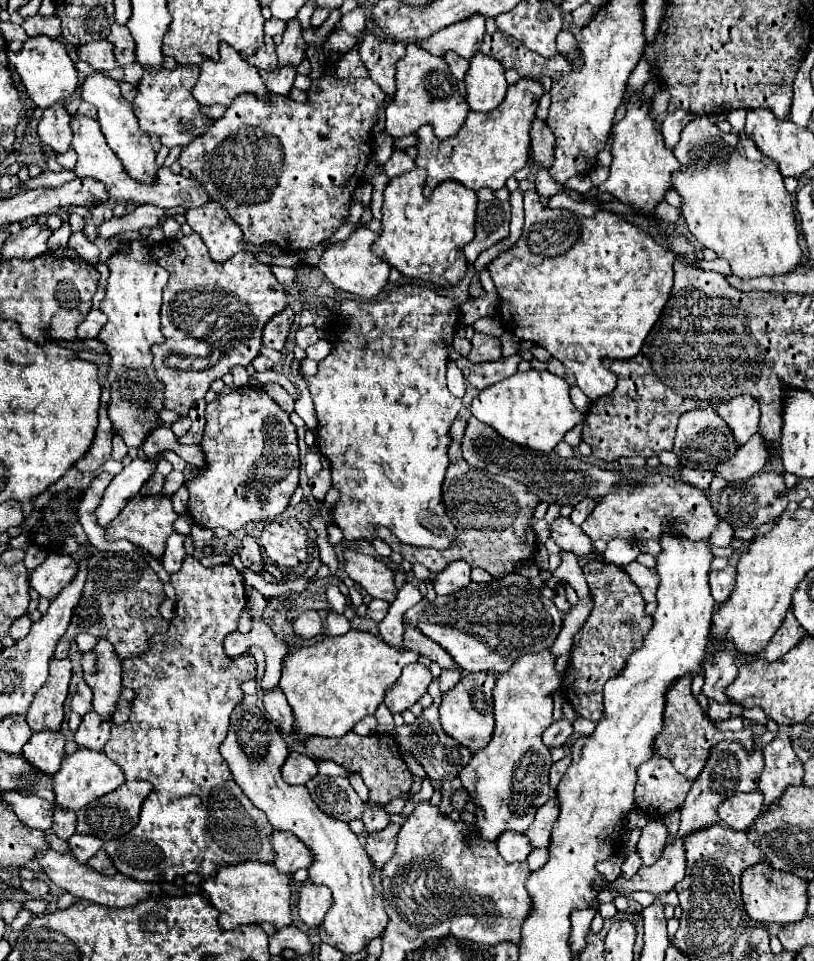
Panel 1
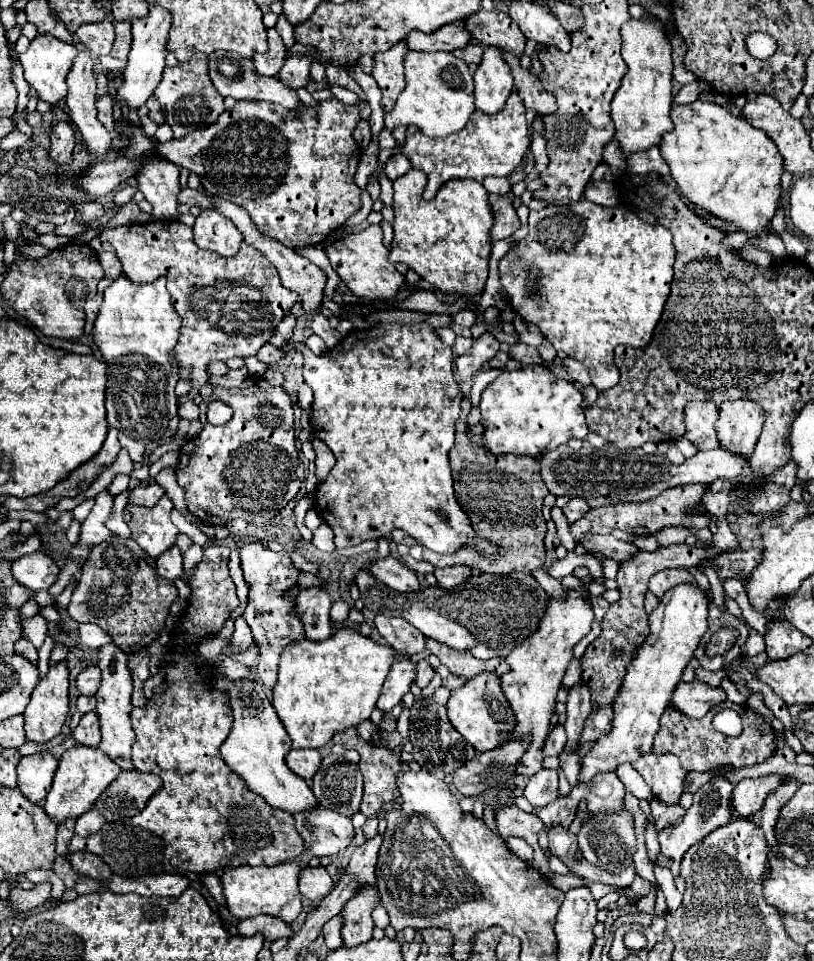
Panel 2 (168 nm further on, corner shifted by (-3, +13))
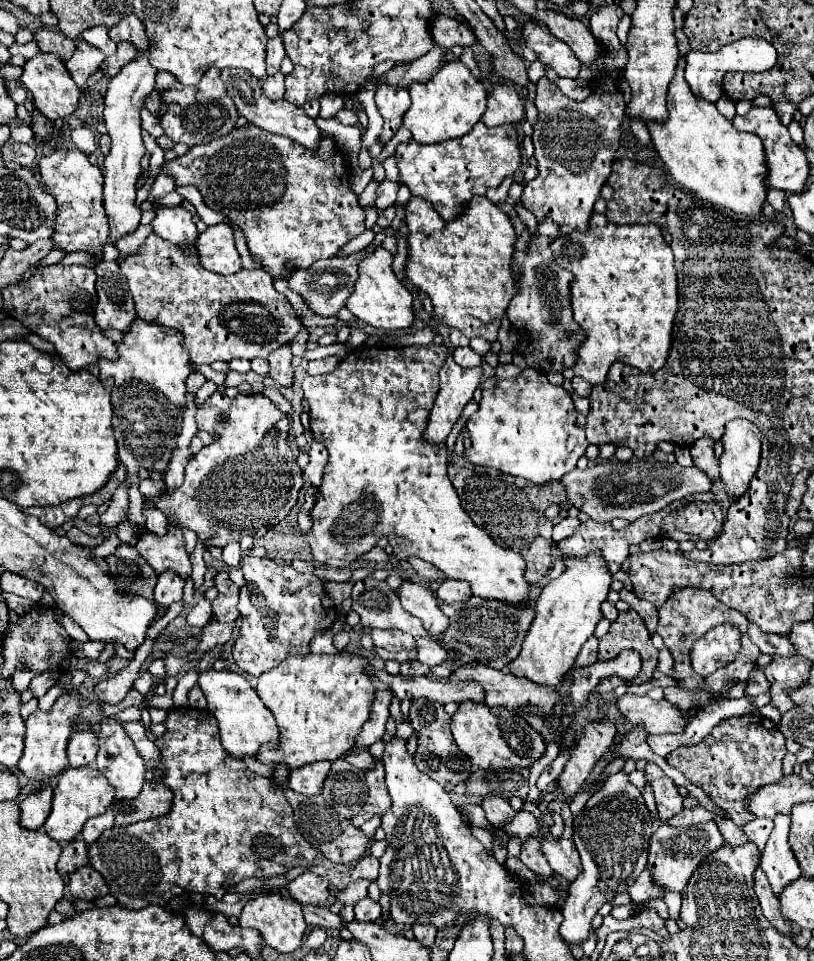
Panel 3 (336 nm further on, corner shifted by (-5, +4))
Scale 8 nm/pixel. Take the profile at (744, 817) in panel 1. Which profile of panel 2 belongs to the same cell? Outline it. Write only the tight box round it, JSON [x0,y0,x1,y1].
[730,774,782,818]

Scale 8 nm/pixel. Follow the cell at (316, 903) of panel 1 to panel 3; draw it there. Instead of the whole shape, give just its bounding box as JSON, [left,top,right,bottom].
[286,871,330,905]

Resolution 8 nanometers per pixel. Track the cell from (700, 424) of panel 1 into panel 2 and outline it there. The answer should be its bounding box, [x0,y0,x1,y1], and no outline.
[684,400,720,450]

